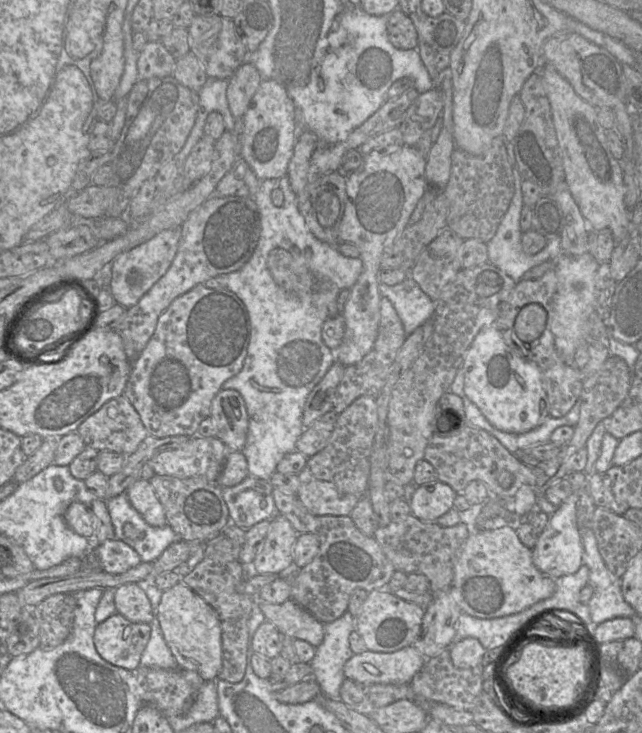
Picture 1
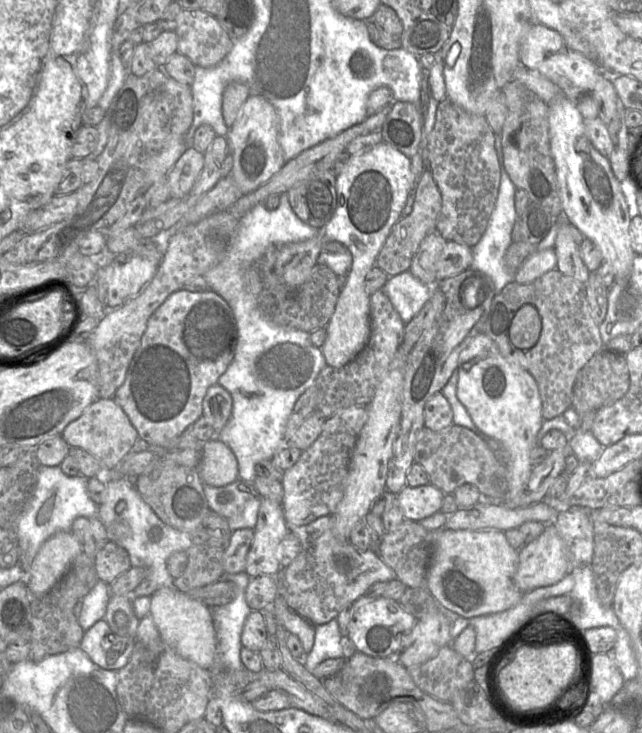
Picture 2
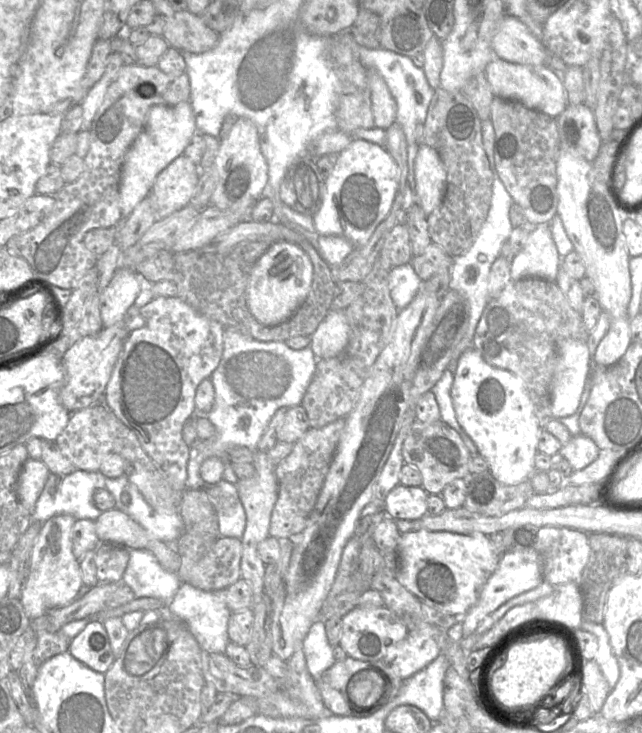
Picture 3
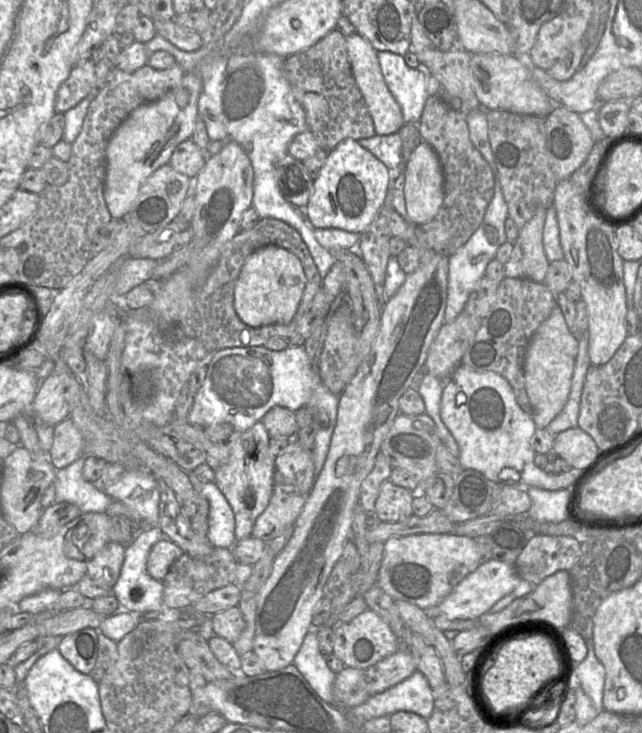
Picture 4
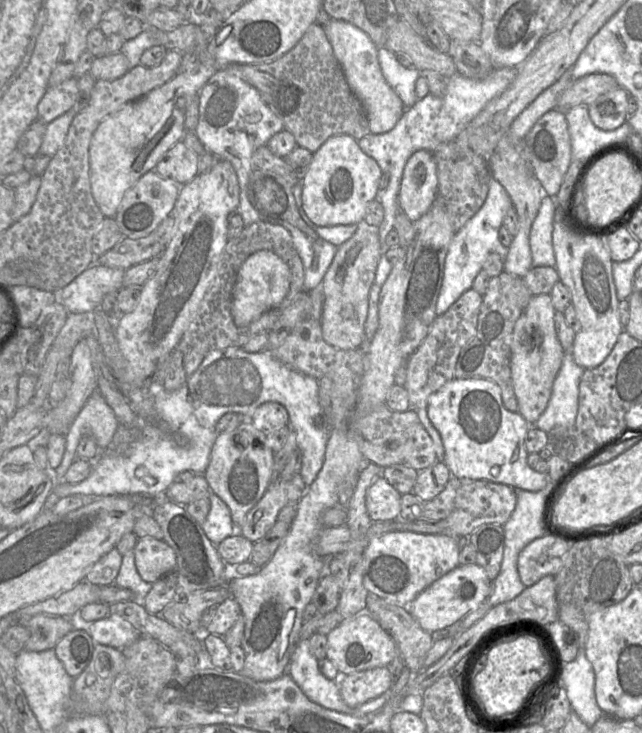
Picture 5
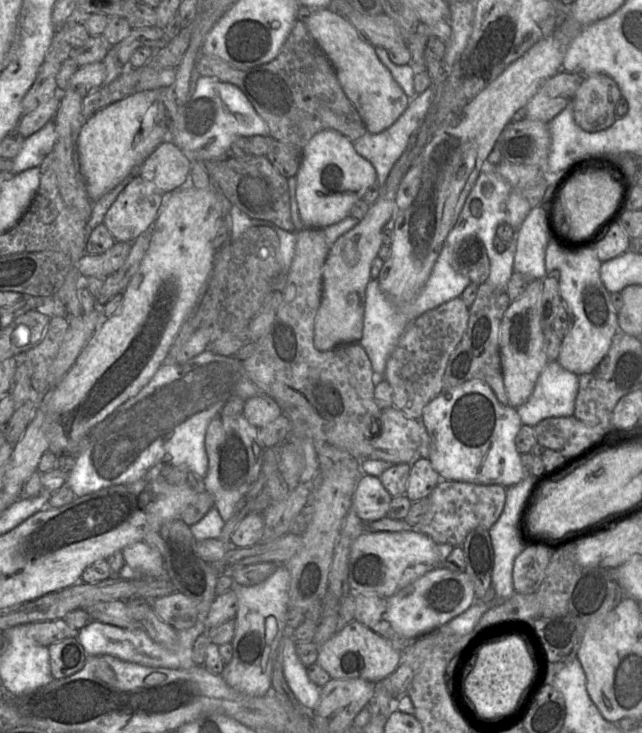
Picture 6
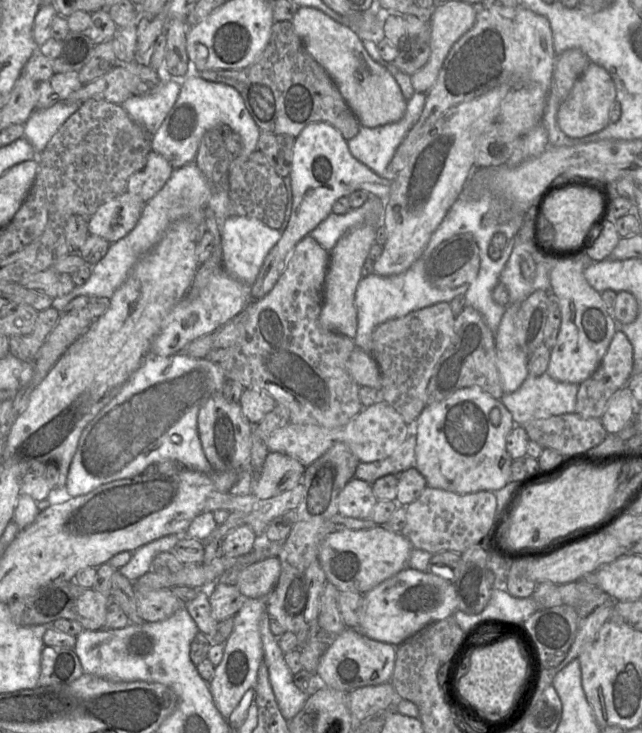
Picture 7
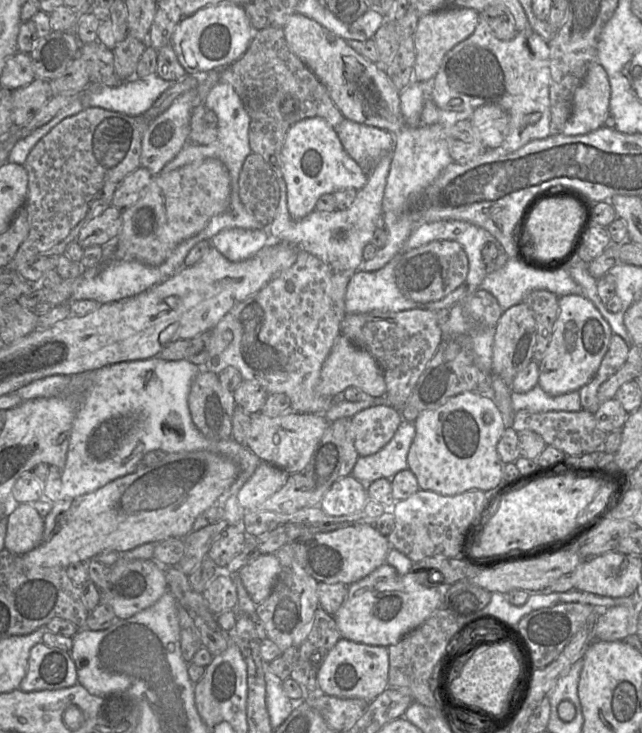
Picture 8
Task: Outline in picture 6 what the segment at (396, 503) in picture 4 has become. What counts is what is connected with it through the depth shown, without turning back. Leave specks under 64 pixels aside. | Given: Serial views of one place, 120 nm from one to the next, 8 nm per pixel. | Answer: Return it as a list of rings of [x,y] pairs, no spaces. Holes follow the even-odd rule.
[[[363,473],[353,493],[351,509],[364,522],[379,520],[387,516],[391,500],[379,477]]]

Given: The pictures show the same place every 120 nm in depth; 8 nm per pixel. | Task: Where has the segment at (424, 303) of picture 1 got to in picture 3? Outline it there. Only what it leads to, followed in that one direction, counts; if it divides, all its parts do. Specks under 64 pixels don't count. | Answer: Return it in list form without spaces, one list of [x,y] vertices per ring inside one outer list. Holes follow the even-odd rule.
[[[410,263],[395,266],[389,271],[389,291],[398,308],[405,308],[422,289],[424,282]]]

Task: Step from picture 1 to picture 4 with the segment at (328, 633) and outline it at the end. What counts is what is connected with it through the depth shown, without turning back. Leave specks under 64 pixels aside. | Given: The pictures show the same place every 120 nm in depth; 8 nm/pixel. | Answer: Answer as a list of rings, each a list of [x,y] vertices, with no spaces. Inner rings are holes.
[[[311,628],[305,635],[293,664],[323,700],[334,704],[333,684],[336,673],[329,668],[326,656],[319,649],[317,629]]]

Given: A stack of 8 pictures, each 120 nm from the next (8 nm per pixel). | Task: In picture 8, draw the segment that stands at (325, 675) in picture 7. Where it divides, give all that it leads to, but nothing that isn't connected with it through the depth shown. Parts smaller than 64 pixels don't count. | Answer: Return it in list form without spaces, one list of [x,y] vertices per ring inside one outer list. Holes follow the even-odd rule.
[[[340,638],[317,672],[317,686],[325,695],[371,702],[389,686],[388,647]]]

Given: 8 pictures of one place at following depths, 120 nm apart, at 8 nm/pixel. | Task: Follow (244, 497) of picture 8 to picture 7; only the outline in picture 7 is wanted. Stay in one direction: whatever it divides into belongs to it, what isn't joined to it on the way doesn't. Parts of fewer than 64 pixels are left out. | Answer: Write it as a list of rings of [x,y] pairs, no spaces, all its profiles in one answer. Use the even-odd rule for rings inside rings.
[[[269,452],[263,468],[252,483],[251,493],[261,499],[271,498],[301,482],[305,466],[280,452]]]

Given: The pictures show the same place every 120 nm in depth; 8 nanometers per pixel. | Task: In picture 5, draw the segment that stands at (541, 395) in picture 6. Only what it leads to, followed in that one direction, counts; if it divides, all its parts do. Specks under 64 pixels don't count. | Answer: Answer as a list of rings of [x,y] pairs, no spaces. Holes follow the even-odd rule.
[[[572,348],[563,356],[554,380],[549,403],[534,426],[549,433],[556,427],[573,427],[579,407],[579,385],[584,373],[572,355]]]

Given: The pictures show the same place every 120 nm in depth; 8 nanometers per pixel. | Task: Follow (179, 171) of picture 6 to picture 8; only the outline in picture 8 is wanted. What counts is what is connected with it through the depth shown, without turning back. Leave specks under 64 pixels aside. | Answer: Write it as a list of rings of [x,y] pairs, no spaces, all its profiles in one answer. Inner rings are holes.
[[[137,168],[127,175],[118,185],[112,198],[112,206],[124,210],[134,205],[142,191],[154,177],[146,168]]]

